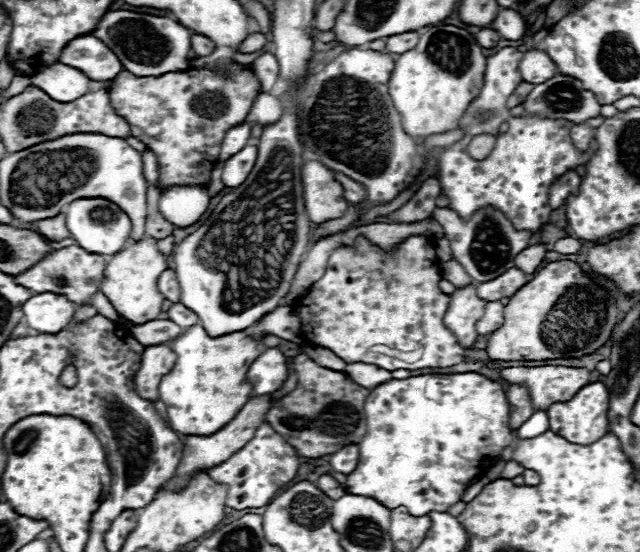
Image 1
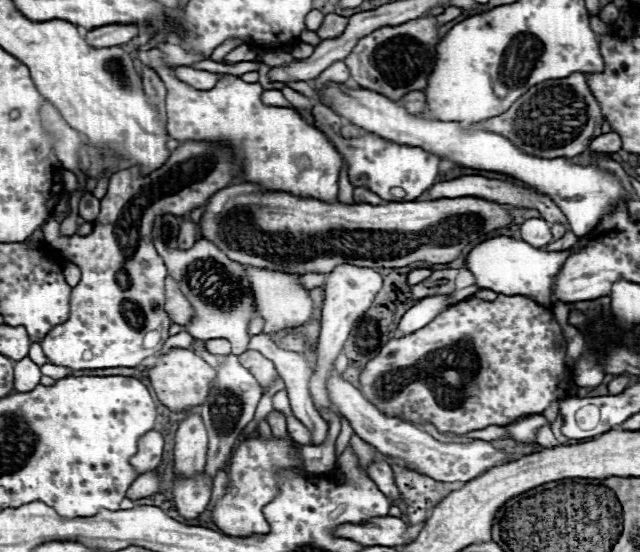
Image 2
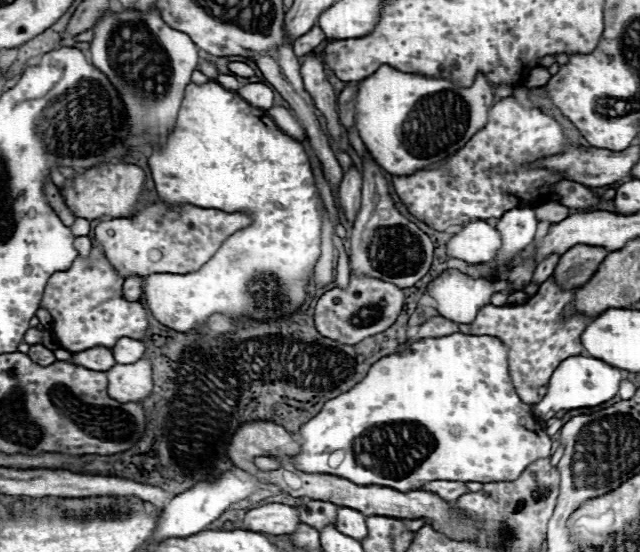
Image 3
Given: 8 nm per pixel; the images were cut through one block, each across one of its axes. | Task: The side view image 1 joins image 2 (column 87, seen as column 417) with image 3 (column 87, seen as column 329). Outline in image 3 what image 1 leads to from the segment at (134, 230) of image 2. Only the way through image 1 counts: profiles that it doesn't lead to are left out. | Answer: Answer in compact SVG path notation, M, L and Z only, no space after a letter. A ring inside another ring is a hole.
M96 244L86 260L76 258L70 270L54 272L50 276L40 308L50 312L54 334L64 350L76 354L94 346L112 348L118 338L124 336L142 340L148 328L146 310L140 302L128 302L122 298L122 282L124 278L114 272L102 248Z

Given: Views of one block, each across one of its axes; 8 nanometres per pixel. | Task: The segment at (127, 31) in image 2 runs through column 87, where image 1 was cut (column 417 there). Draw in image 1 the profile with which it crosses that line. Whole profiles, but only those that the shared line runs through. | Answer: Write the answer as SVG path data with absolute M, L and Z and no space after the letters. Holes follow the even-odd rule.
M404 32L404 34L396 34L396 36L388 36L386 38L386 52L388 54L408 52L416 46L418 38L420 38L418 32Z

